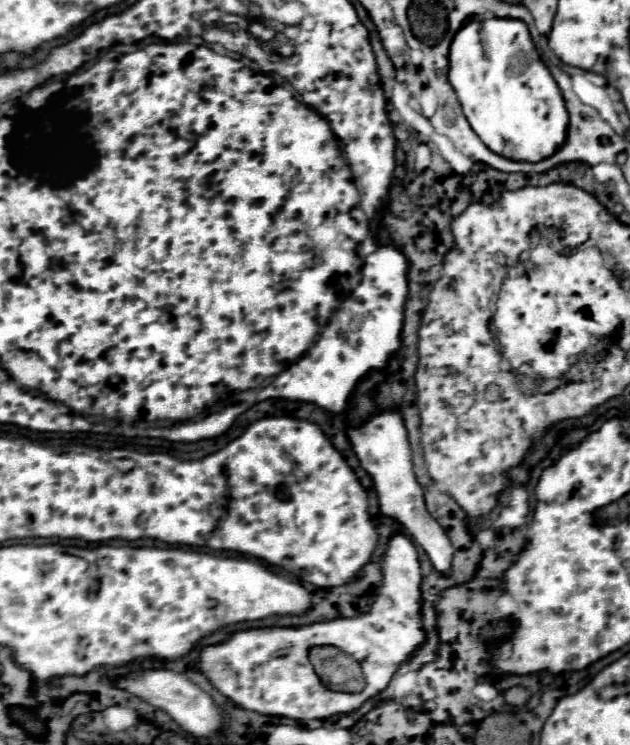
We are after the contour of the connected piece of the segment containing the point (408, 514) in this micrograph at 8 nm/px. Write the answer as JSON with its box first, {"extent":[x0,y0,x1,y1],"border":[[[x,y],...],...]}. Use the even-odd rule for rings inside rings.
{"extent":[347,408,455,576],"border":[[[397,408],[371,414],[361,426],[349,428],[347,436],[351,440],[353,452],[361,462],[361,468],[373,478],[381,512],[405,528],[405,532],[413,538],[413,542],[427,552],[437,572],[441,572],[443,576],[449,576],[455,550],[445,530],[425,508],[423,490],[413,472],[413,452],[407,438],[407,428],[403,424],[403,414]]]}

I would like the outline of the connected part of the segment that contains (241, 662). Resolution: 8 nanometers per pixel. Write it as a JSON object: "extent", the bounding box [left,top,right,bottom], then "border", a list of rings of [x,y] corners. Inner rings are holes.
{"extent":[199,534,425,720],"border":[[[405,534],[389,538],[389,548],[381,564],[383,582],[377,590],[371,612],[357,618],[335,618],[299,628],[267,628],[233,634],[219,646],[207,646],[201,652],[199,670],[209,682],[241,708],[265,714],[285,716],[295,720],[327,720],[335,714],[351,714],[369,698],[381,694],[399,664],[425,644],[423,614],[421,614],[421,566],[417,548]],[[315,646],[337,646],[351,654],[363,668],[365,688],[359,694],[333,692],[325,688],[311,668],[309,650]]]}

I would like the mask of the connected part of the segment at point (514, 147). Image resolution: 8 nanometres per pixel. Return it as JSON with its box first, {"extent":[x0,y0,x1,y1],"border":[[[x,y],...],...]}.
{"extent":[449,18,567,162],"border":[[[469,18],[453,36],[449,48],[449,84],[453,86],[471,128],[495,154],[511,160],[539,162],[543,156],[551,156],[551,152],[555,152],[555,144],[563,140],[563,128],[567,128],[565,100],[549,68],[541,62],[523,20]]]}

